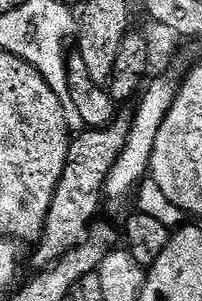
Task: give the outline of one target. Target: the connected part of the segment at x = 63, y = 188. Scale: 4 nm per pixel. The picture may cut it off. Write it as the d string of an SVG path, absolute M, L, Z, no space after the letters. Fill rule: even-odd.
M119 112L114 118L114 122L105 125L99 129L83 128L82 133L71 140L68 147L68 159L64 163L64 175L60 175L60 183L56 187L56 195L52 195L52 207L48 207L48 219L42 228L42 235L36 242L38 250L34 253L34 269L41 271L50 268L61 259L64 255L68 255L68 251L76 248L80 242L90 232L90 226L94 224L99 216L98 208L104 205L104 190L106 188L106 180L112 171L112 167L116 167L116 159L120 159L120 155L124 151L124 147L128 143L128 135L130 134L130 125L132 117L129 112Z

